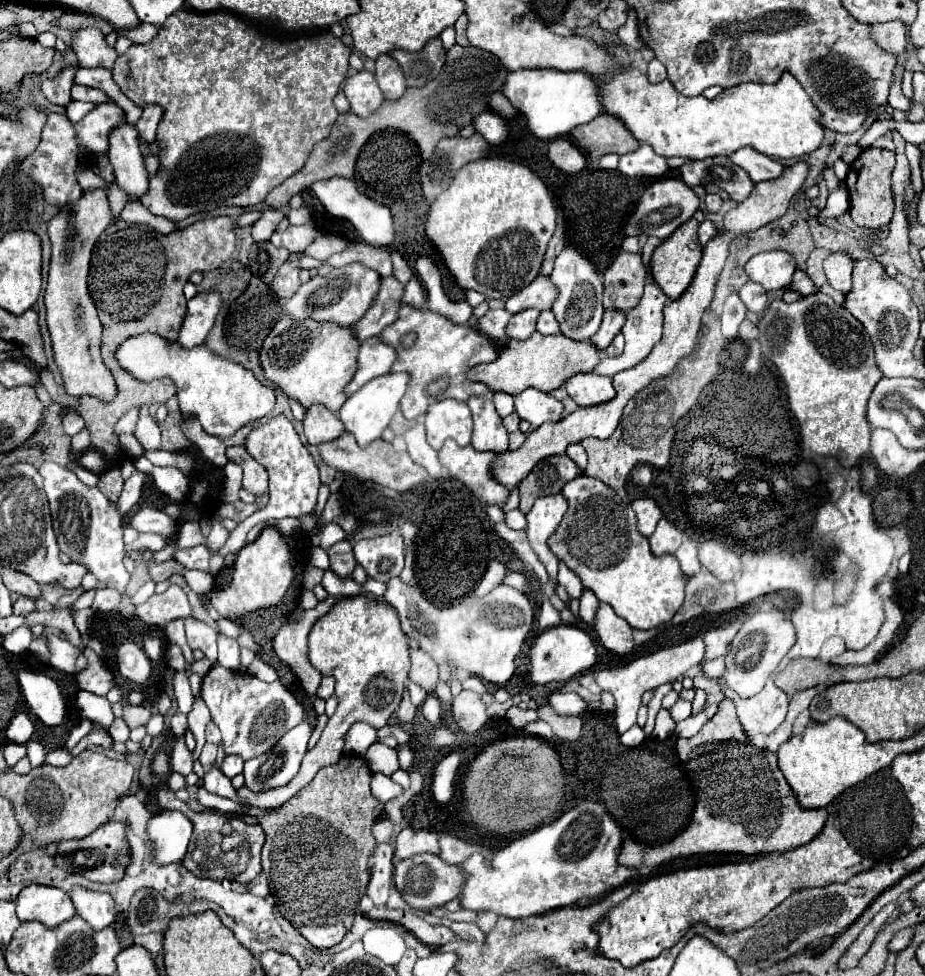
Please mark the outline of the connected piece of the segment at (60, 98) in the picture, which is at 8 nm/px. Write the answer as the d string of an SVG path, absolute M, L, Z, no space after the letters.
M67 66L59 76L55 76L55 80L43 80L41 82L41 90L43 90L45 98L51 104L67 106L71 102L69 90L73 86L73 78L75 78L75 68L73 66Z

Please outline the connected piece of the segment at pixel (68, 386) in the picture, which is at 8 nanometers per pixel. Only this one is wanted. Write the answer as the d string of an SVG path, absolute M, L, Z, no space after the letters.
M87 190L77 202L71 202L69 206L63 206L53 220L49 222L49 238L53 244L53 258L49 268L49 284L45 290L45 306L47 306L47 326L53 342L55 352L55 364L61 370L65 390L71 396L95 396L99 400L111 402L117 394L113 374L103 364L101 358L101 334L103 326L97 314L97 306L89 294L87 288L87 276L89 276L89 260L91 250L99 238L99 234L113 224L115 220L125 222L141 222L153 226L161 234L169 234L175 230L175 222L167 218L157 218L149 214L149 210L141 202L129 202L117 218L113 218L107 190Z

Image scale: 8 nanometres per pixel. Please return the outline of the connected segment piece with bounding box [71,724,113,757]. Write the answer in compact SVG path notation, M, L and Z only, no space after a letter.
M93 724L90 733L82 738L71 751L72 756L78 756L89 744L95 744L105 749L111 749L113 739L104 728L97 724Z

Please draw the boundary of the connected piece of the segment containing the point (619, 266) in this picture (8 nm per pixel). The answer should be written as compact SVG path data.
M621 252L603 274L603 308L619 312L633 310L641 300L645 280L647 268L641 262L641 256Z

